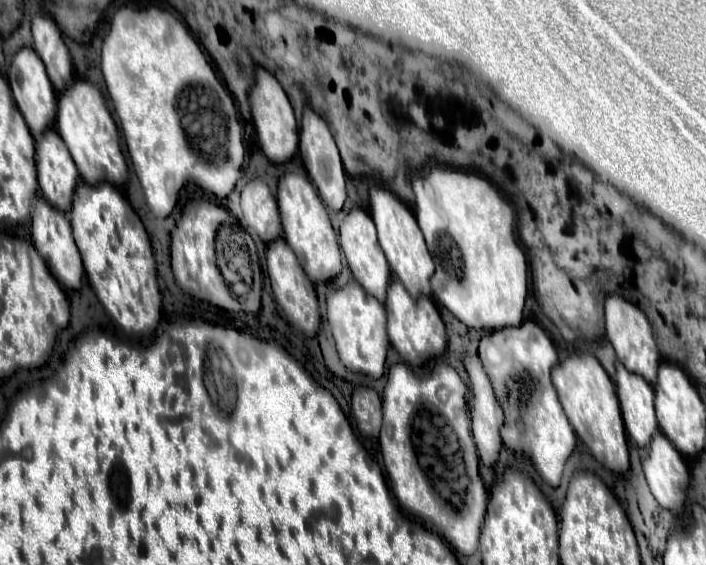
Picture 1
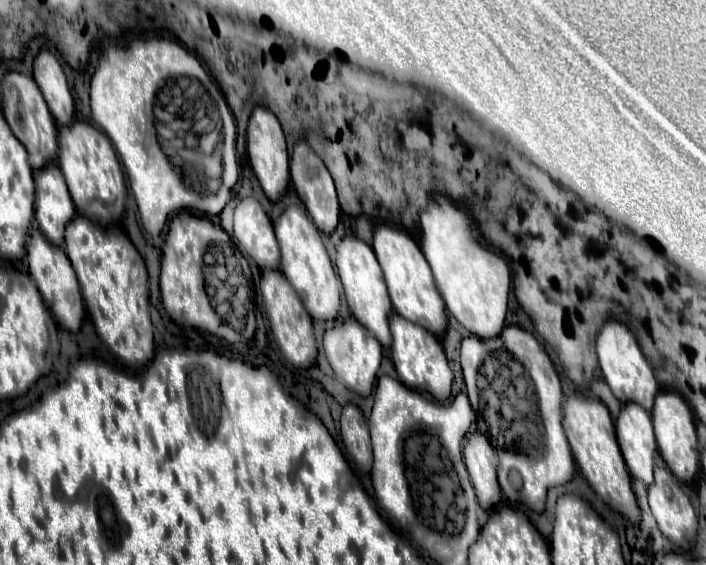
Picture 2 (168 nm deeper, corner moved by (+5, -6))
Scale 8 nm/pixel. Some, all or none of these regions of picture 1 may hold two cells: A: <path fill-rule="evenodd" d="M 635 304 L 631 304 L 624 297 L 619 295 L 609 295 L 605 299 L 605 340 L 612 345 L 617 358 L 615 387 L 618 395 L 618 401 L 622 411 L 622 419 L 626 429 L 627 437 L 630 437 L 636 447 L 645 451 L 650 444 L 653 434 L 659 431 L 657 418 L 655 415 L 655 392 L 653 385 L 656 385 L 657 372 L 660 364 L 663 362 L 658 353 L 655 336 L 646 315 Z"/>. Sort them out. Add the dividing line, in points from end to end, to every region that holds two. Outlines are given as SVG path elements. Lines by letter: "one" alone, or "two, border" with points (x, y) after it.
A: two, border (617, 361), (635, 373), (652, 385)

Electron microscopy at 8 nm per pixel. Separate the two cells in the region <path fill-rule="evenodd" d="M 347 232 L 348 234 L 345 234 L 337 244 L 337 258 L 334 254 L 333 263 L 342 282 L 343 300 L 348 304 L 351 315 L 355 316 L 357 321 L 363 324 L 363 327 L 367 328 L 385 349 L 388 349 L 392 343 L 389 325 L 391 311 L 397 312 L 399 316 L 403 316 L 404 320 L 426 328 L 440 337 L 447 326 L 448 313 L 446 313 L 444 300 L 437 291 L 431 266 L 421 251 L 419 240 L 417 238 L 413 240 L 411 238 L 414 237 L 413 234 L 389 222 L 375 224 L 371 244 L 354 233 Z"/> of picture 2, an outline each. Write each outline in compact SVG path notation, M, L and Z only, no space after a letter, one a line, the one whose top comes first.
M377 222L371 245L384 275L392 311L403 316L404 320L426 328L440 337L447 326L448 313L444 300L437 291L431 266L421 251L419 240L411 237L414 237L413 234L406 229L400 229L389 222Z
M347 231L337 244L337 258L333 256L335 269L342 282L343 300L348 304L351 315L375 336L382 347L388 349L392 343L389 316L392 311L384 275L370 243Z

